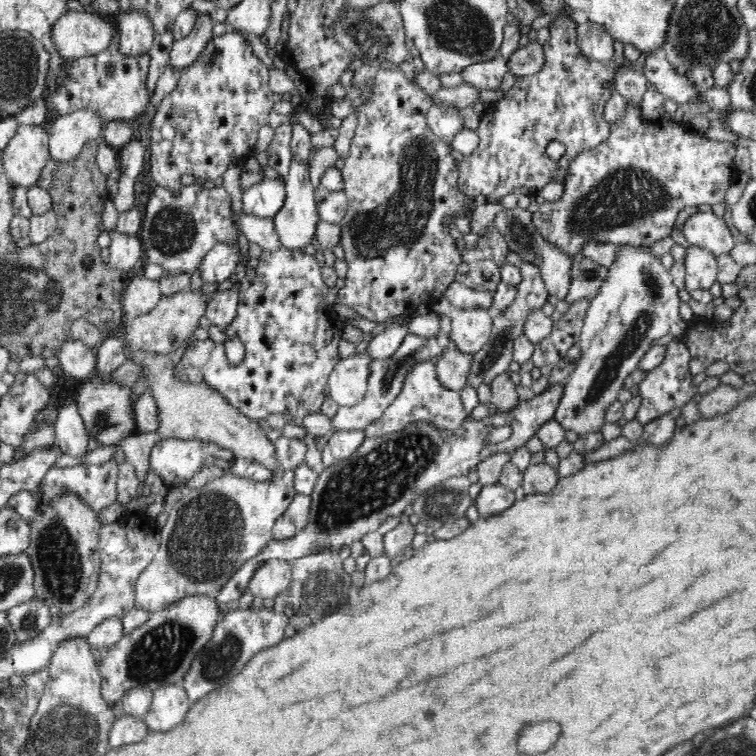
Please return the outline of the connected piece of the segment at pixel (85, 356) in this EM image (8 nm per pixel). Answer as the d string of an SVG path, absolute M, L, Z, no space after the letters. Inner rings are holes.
M70 336L64 348L60 348L58 358L63 372L74 378L85 380L97 371L95 351L86 348L79 340L78 342L72 340Z

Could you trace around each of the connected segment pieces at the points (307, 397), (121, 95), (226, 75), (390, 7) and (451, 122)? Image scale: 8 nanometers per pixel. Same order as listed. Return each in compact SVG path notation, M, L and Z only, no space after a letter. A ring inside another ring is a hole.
M233 212L234 224L248 241L261 247L256 277L250 286L240 294L236 316L221 331L226 338L238 338L245 346L245 358L238 365L231 365L224 351L224 343L195 339L184 347L184 354L178 364L173 366L173 378L179 382L205 384L223 396L225 402L236 408L250 420L258 421L270 414L282 414L286 422L302 427L302 420L308 413L320 413L322 402L329 394L328 379L336 364L338 349L335 347L344 332L344 320L333 306L326 304L330 288L322 278L322 266L314 255L308 254L304 247L286 247L271 218Z
M98 14L98 18L102 19L104 23L112 25L112 38L110 38L109 45L100 52L92 56L85 56L79 59L69 61L65 67L64 74L62 74L62 82L58 88L50 90L46 94L46 109L50 110L54 116L68 116L76 111L92 111L97 115L102 122L122 122L123 120L134 120L138 114L144 114L149 107L150 99L148 97L147 76L150 70L150 53L122 53L120 51L121 33L119 30L119 23L116 16L110 14Z
M227 32L214 38L200 52L196 62L184 67L180 84L155 108L149 125L150 172L158 185L176 189L193 178L215 180L230 164L250 156L258 130L268 126L274 107L274 92L268 82L268 67L254 54L252 42L242 32Z
M380 2L368 8L344 6L340 16L330 24L330 33L334 41L354 59L361 60L364 65L390 65L397 67L406 60L410 53L405 41L405 31L400 17L399 6L394 2Z
M430 105L426 109L425 120L432 134L448 145L464 128L464 118L459 109L449 105Z

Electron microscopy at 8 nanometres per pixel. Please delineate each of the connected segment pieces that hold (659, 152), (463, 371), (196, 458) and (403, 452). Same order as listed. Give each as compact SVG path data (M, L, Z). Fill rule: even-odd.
M632 104L628 106L626 116L620 118L616 124L610 125L610 136L596 148L591 148L583 154L580 154L572 164L570 170L566 174L564 180L564 196L558 202L544 201L542 205L532 214L532 220L537 228L538 233L542 238L546 238L551 244L562 249L566 254L572 256L574 253L582 252L583 245L589 242L612 243L616 246L628 244L629 246L648 246L652 245L662 238L671 236L673 225L677 220L677 214L680 209L685 206L699 206L708 204L712 206L718 202L723 202L723 197L728 188L732 188L732 184L736 184L740 168L736 167L736 146L737 143L732 143L732 139L714 140L705 135L698 135L695 132L688 130L686 126L672 124L668 119L664 118L661 121L646 120L641 114L641 105Z
M457 348L442 351L434 358L437 382L444 390L460 392L464 388L471 356L462 354Z
M166 438L156 443L151 450L150 466L168 487L172 479L192 478L209 457L227 462L234 459L232 453L219 448L216 444L196 438L190 440Z
M564 383L559 385L549 385L541 393L530 400L519 401L519 403L509 411L500 411L488 415L482 420L466 419L458 430L454 433L442 433L432 427L430 422L418 421L408 424L403 430L382 437L366 437L360 447L354 451L354 455L346 461L340 462L332 468L320 469L318 482L314 486L311 495L311 509L308 524L298 529L294 536L287 539L272 539L260 554L254 558L245 561L232 577L222 585L217 592L215 601L217 612L226 614L230 606L248 590L250 580L256 575L256 572L265 564L265 562L281 562L289 564L292 560L302 559L303 556L311 555L313 552L322 552L323 550L339 551L342 546L350 546L356 540L361 540L362 535L374 532L386 518L401 515L407 506L412 505L424 492L431 490L442 482L450 478L459 476L468 476L471 471L476 470L477 465L497 452L511 453L512 451L526 445L527 441L534 437L540 430L540 426L548 420L554 419L556 408L560 406L560 400L564 396ZM510 425L513 432L506 441L498 444L491 444L489 437L491 433L500 426Z

